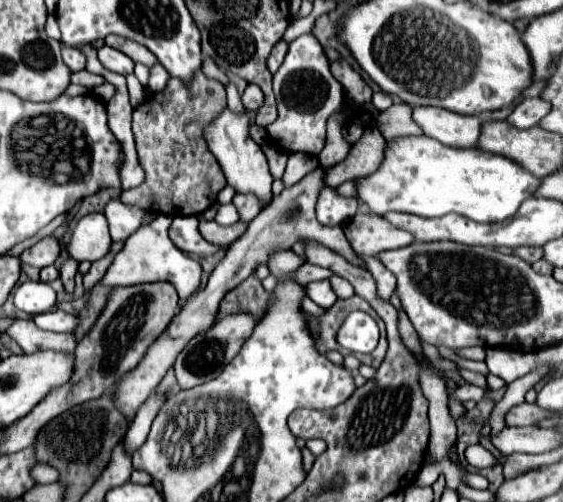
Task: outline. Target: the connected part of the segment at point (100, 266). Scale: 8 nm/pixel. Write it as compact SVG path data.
M124 241L113 242L110 252L102 259L92 263L90 270L83 276L85 293L90 293L95 284L103 278L115 255L123 248L124 244Z

